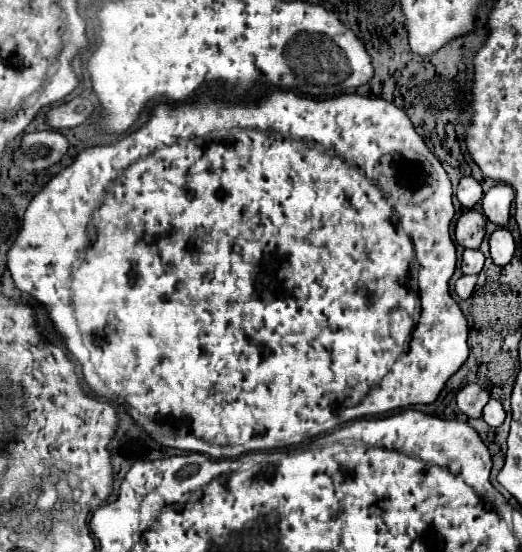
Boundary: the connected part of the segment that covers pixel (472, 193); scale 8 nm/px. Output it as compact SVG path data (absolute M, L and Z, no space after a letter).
M462 177L456 187L456 197L462 207L472 209L482 199L482 187L474 177Z

